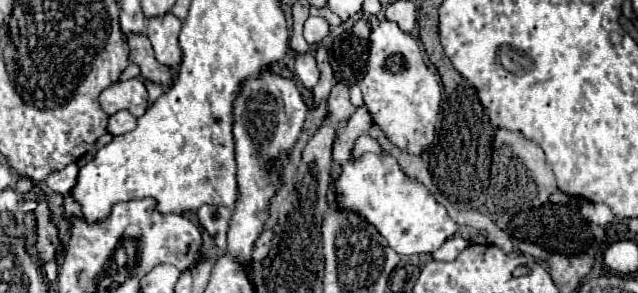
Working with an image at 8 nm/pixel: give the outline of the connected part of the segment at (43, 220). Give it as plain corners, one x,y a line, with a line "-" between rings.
40,202
34,210
36,216
36,252
42,262
52,262
56,246
60,244
58,226
52,220
52,212
46,202

